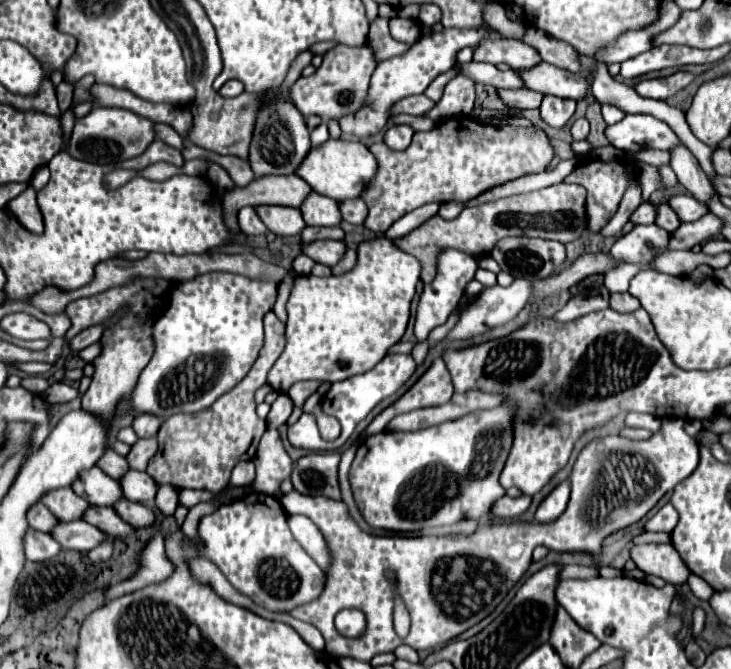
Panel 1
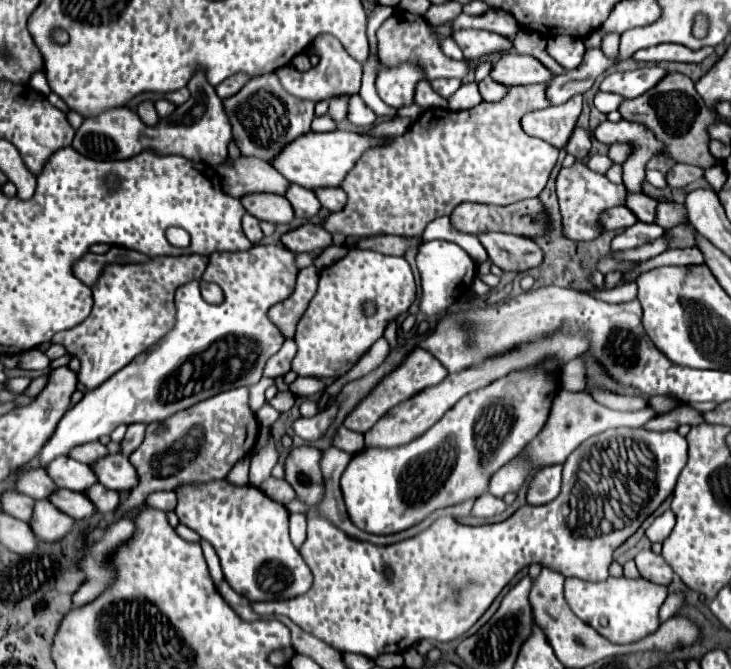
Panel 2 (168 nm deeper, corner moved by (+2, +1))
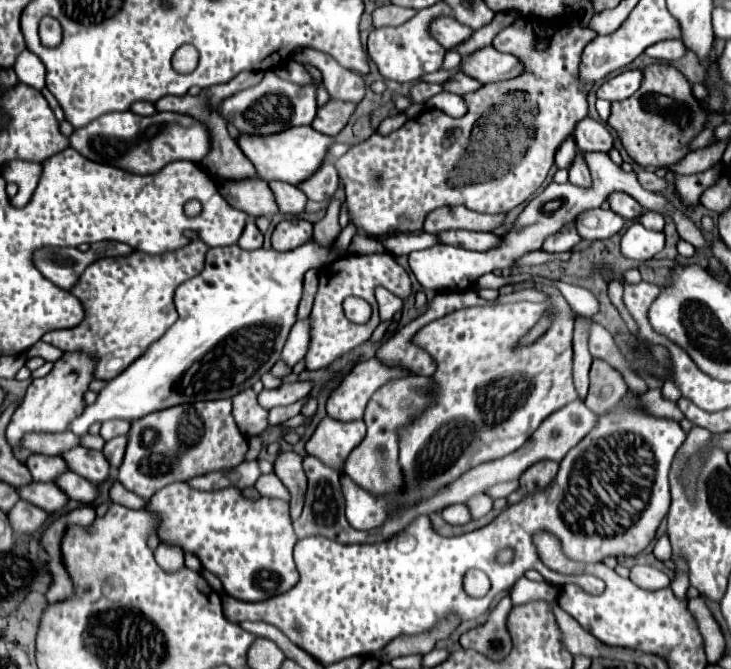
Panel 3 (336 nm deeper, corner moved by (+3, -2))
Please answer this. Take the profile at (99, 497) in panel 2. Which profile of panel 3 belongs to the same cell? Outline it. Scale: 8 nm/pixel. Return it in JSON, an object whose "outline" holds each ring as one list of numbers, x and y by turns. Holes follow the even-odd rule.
{"outline":[[71,471,69,475,61,475,61,479,55,485,61,487,65,495,69,495,69,499,75,499,79,503,91,503,97,497,93,483,89,483,87,479,81,479,81,475,71,473]]}

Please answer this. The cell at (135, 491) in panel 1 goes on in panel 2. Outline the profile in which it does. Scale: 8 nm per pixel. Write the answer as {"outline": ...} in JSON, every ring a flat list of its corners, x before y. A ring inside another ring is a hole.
{"outline":[[108,454,104,460,92,464,92,470,98,476,100,484,116,492,132,492,132,488,136,488,138,484,138,474,134,466,122,454]]}

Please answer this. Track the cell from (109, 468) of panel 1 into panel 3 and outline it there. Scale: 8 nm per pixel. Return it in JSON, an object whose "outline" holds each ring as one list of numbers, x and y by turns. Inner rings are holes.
{"outline":[[71,431,65,433,33,433,25,437,25,443,21,443,23,449,29,449,33,453,43,455,61,455,63,451,79,445,79,437]]}

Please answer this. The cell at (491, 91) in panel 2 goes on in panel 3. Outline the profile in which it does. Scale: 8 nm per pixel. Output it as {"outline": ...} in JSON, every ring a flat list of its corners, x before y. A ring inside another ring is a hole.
{"outline":[[455,73,449,81,445,81,443,85,443,91,449,91,449,93,457,93,457,95,465,95,465,93,471,93,471,91,477,91,481,87,479,81,475,81,473,77,465,75,465,73]]}

